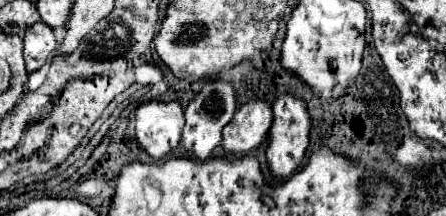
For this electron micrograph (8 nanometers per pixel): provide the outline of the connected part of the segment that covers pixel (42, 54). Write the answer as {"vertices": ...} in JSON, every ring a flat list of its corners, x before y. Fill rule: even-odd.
{"vertices":[[37,21,33,27,25,31,23,41,25,41,23,55,25,55,25,65,29,73,41,69,47,63,49,55,57,49,57,39,53,29,41,21]]}

